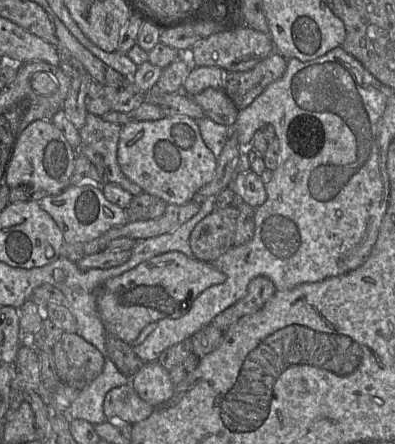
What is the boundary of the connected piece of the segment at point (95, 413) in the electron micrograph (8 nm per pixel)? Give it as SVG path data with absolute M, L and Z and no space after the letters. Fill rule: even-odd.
M105 357L103 370L88 386L81 390L67 409L70 420L85 420L96 426L106 421L103 404L106 394L130 383L109 357Z

